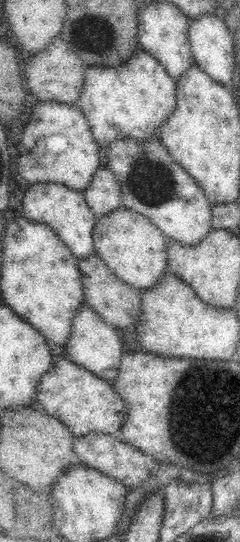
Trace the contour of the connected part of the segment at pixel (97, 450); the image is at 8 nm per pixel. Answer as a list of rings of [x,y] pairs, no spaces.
[[[88,433],[75,438],[73,448],[83,465],[116,479],[117,482],[123,484],[127,489],[143,487],[151,474],[148,467],[150,463],[149,457],[132,445],[123,441],[117,441],[111,434]]]

